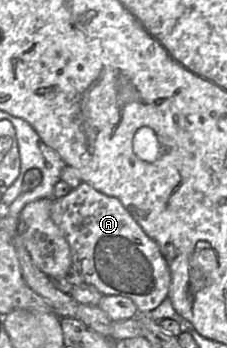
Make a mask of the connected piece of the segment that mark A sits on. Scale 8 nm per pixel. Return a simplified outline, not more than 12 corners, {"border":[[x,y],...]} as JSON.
{"border":[[82,182],[51,217],[72,267],[139,314],[168,297],[158,244]]}

